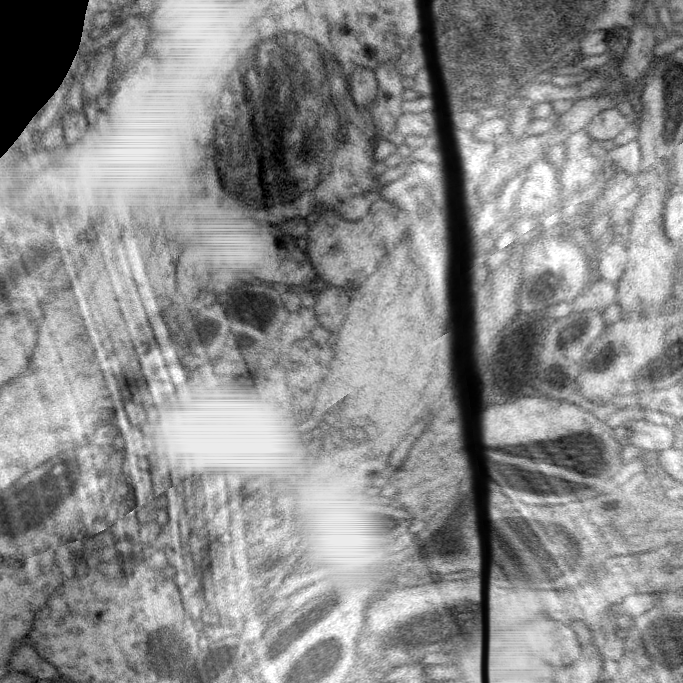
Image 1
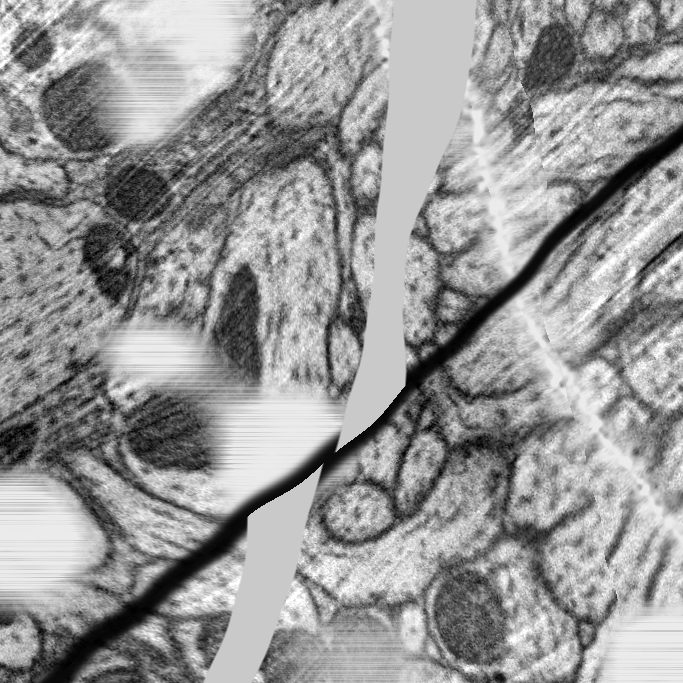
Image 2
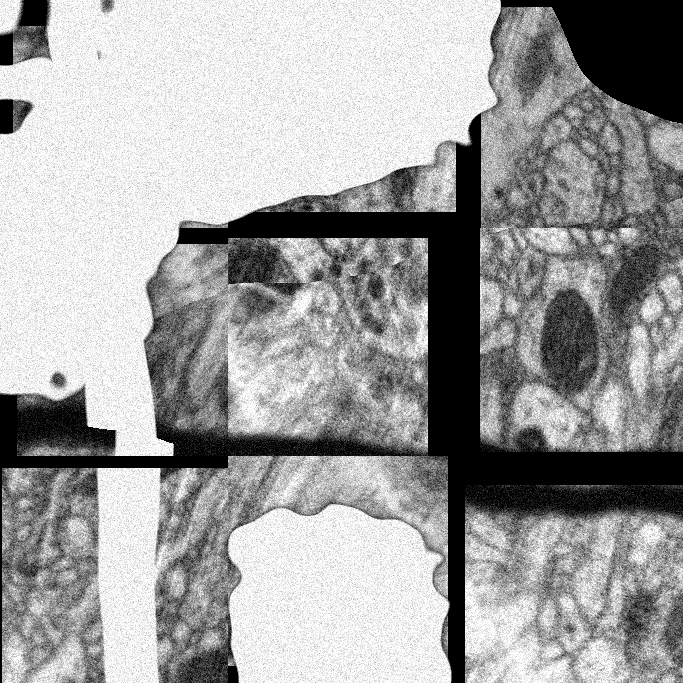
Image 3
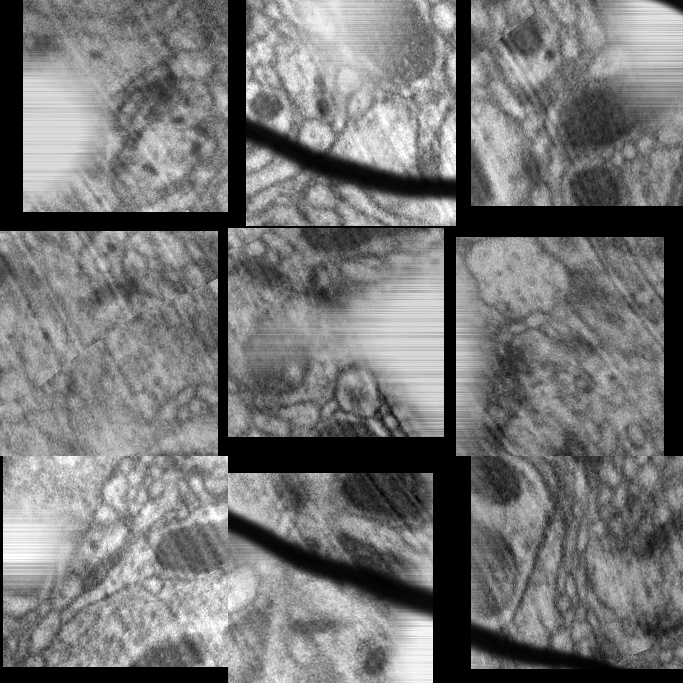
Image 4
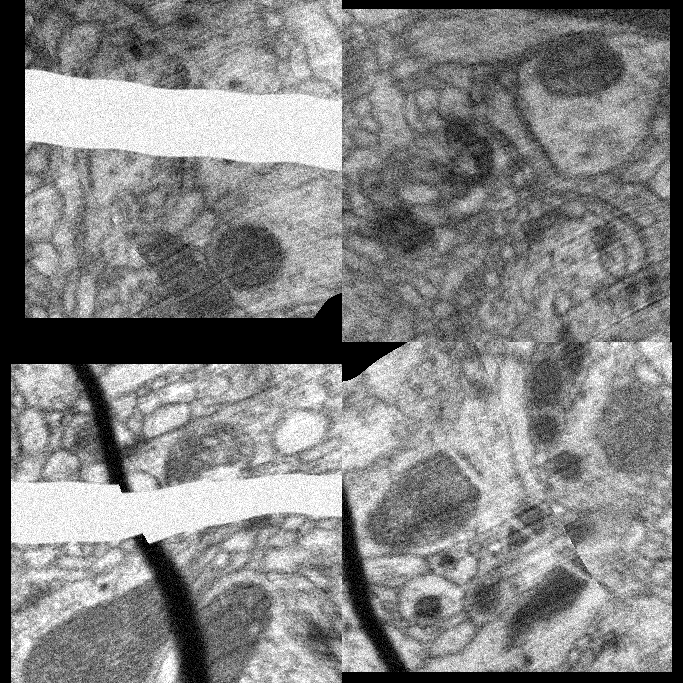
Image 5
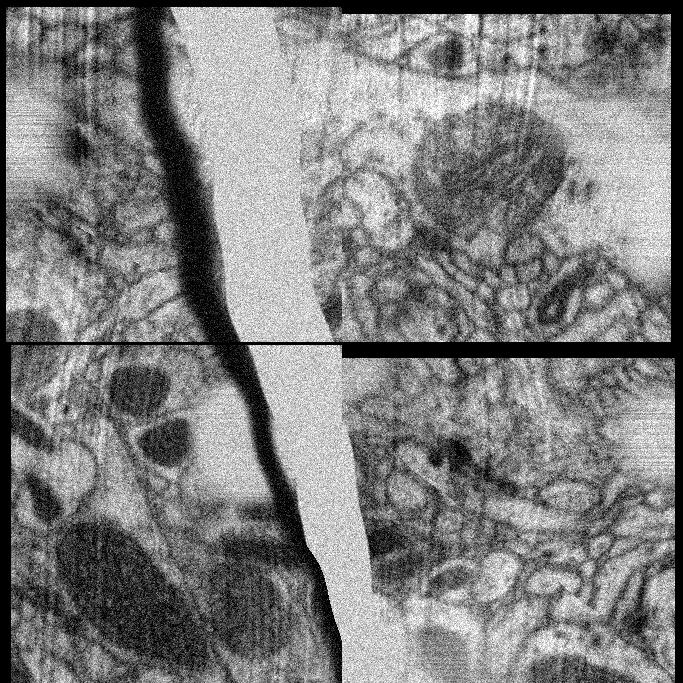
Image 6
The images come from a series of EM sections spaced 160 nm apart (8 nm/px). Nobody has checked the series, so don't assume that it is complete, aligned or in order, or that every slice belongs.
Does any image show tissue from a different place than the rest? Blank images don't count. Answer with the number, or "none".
2

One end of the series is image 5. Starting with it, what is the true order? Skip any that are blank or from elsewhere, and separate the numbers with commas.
5, 4, 6, 1, 3

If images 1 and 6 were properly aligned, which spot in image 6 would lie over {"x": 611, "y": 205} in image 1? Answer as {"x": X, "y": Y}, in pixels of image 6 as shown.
{"x": 554, "y": 530}

